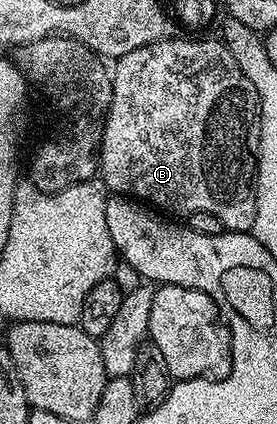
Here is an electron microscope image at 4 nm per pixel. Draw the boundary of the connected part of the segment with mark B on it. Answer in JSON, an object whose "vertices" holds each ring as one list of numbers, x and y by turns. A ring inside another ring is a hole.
{"vertices":[[186,37,183,39,164,39,143,45,139,49,131,49,123,57,112,64,111,78,113,96,109,102,109,110,103,119,99,131,99,175,105,180,110,192,121,197,140,201,161,213,173,217,188,217,191,213,212,213,223,221,226,231,252,232,255,225,255,209,257,208,257,154,261,140,261,117,257,101,257,90,251,81,239,69,235,57,225,48,220,38,201,39,205,37]]}

